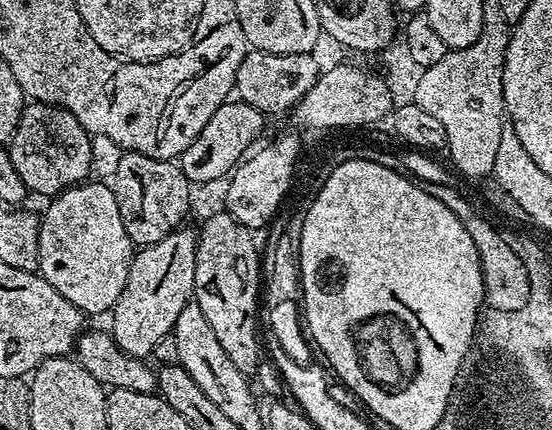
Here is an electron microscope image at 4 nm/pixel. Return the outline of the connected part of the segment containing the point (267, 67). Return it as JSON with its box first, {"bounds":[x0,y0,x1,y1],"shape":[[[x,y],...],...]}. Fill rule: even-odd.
{"bounds":[235,51,322,114],"shape":[[[250,51],[243,58],[237,71],[235,96],[240,103],[249,104],[266,114],[296,109],[297,103],[315,86],[321,77],[322,65],[317,65],[316,55],[271,54],[270,52]]]}

